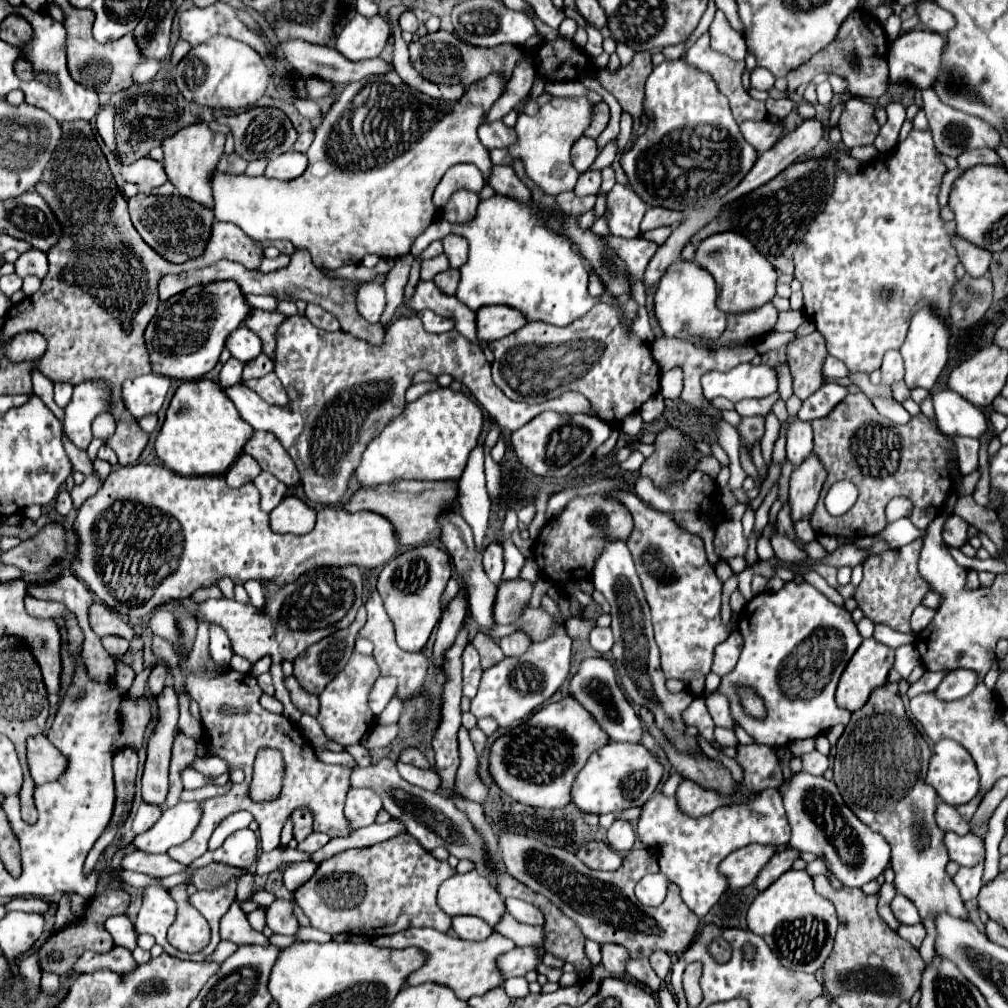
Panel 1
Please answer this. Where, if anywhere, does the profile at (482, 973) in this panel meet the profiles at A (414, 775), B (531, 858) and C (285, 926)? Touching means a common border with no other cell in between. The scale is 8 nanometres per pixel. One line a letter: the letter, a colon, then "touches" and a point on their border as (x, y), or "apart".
A: apart
B: apart
C: apart

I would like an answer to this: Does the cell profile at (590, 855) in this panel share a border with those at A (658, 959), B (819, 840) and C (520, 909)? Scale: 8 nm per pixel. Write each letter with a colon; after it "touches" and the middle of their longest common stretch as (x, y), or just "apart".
A: apart
B: apart
C: apart

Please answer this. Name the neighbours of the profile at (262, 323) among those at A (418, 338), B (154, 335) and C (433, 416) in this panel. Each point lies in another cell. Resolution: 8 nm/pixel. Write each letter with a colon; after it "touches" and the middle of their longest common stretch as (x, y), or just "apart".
A: touches (275, 338)
B: touches (247, 316)
C: apart

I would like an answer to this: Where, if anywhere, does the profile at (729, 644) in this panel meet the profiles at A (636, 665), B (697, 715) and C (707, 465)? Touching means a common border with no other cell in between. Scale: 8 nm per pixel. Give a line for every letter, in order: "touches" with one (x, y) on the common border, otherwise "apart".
A: apart
B: apart
C: apart

